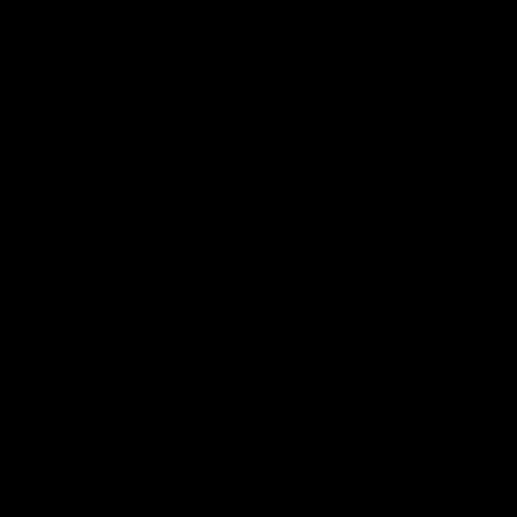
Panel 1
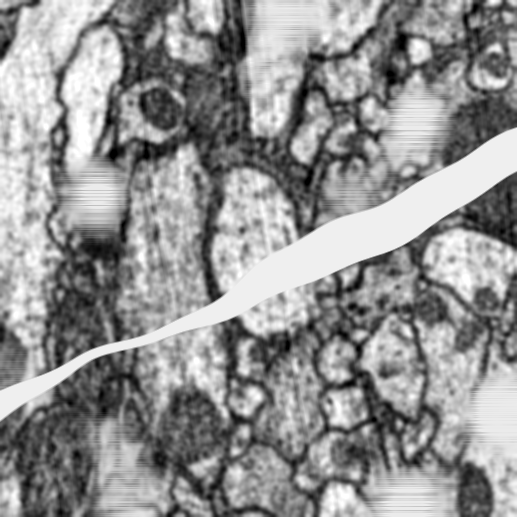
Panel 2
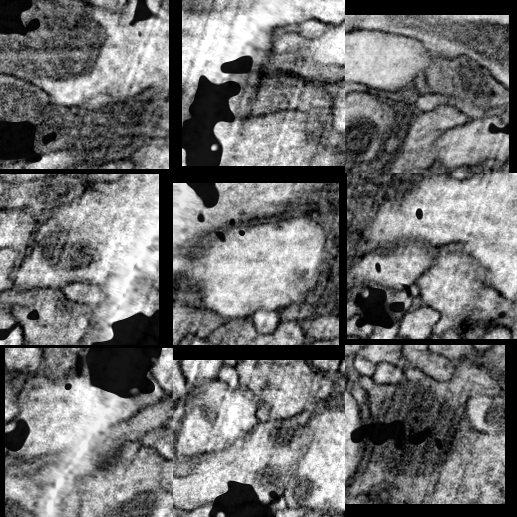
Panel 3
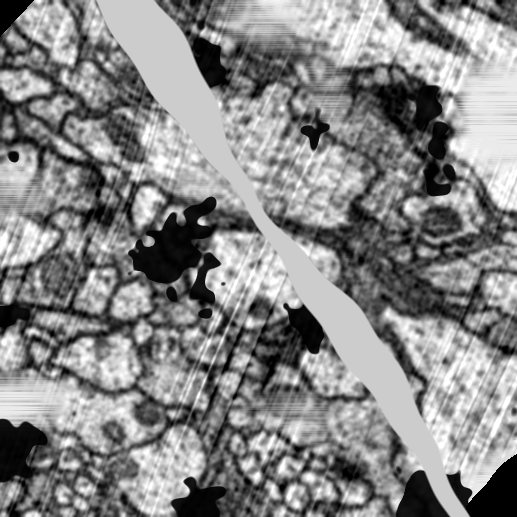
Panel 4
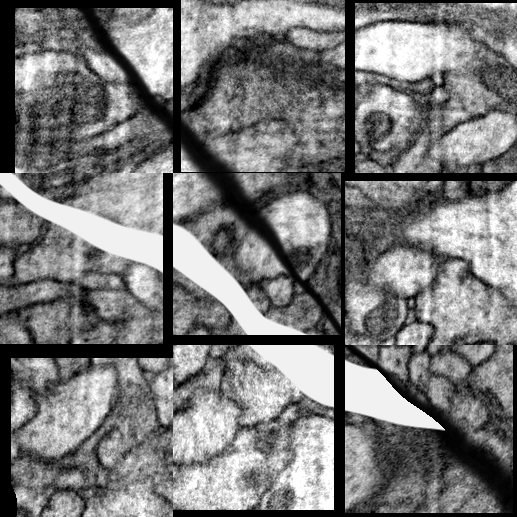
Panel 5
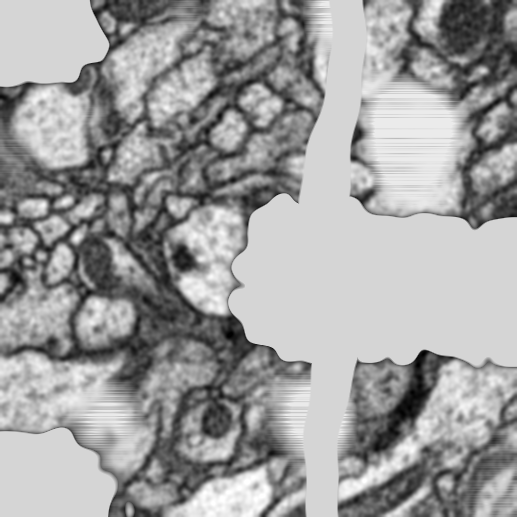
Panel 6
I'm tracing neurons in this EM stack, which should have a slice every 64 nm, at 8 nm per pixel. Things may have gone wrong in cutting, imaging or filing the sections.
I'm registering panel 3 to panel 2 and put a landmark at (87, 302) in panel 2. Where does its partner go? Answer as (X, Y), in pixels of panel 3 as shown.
(153, 119)

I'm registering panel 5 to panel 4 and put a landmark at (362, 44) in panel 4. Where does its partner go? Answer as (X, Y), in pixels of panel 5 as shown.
(198, 47)

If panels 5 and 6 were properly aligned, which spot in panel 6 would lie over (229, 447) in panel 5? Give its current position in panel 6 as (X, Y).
(148, 98)

